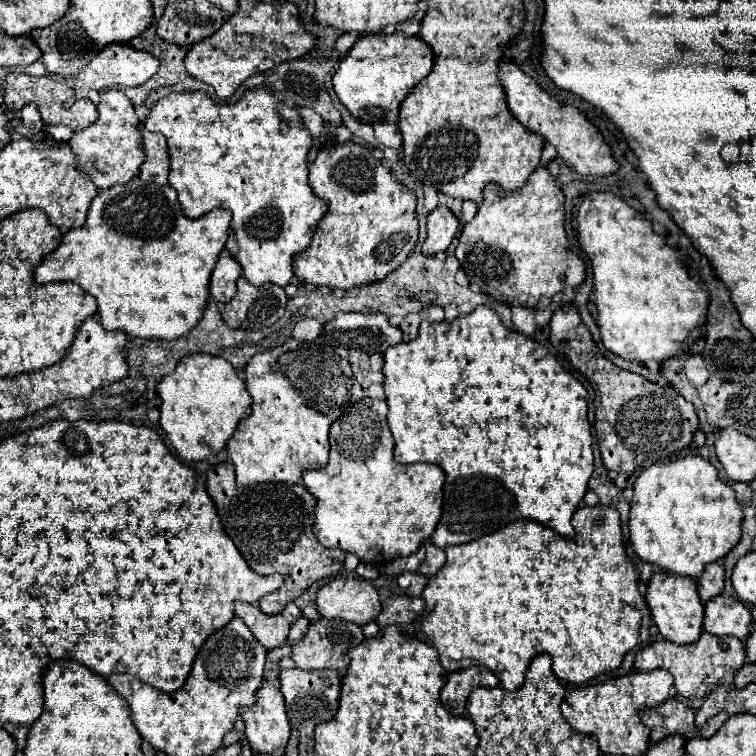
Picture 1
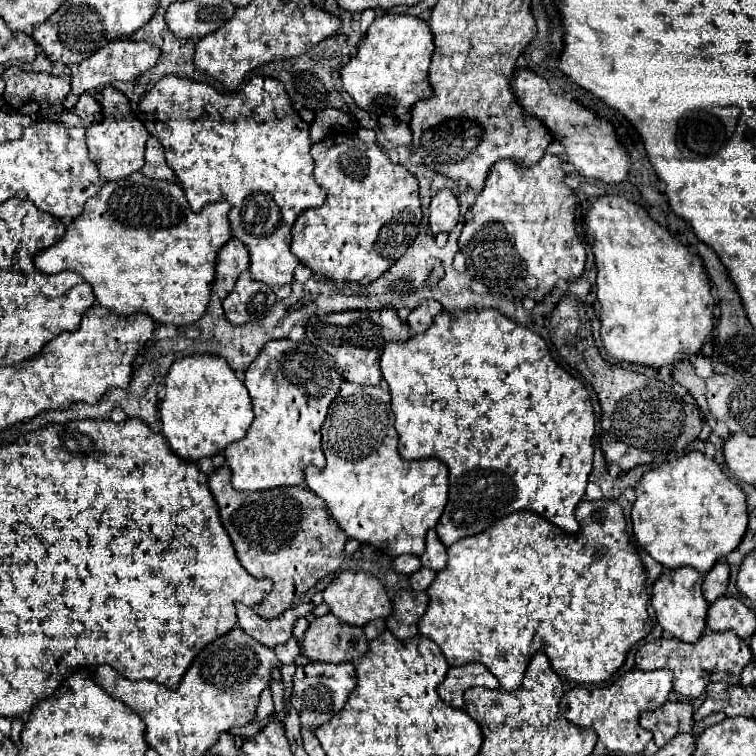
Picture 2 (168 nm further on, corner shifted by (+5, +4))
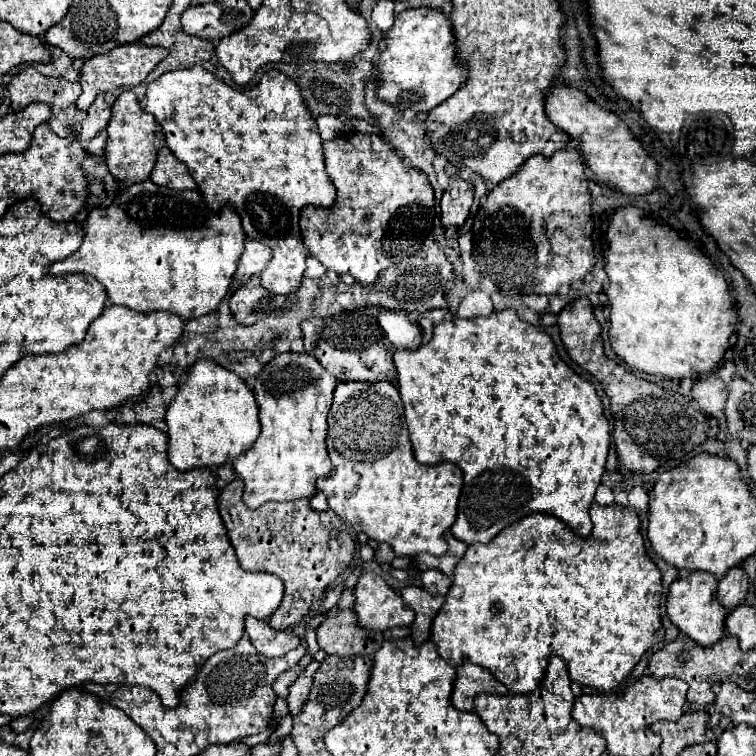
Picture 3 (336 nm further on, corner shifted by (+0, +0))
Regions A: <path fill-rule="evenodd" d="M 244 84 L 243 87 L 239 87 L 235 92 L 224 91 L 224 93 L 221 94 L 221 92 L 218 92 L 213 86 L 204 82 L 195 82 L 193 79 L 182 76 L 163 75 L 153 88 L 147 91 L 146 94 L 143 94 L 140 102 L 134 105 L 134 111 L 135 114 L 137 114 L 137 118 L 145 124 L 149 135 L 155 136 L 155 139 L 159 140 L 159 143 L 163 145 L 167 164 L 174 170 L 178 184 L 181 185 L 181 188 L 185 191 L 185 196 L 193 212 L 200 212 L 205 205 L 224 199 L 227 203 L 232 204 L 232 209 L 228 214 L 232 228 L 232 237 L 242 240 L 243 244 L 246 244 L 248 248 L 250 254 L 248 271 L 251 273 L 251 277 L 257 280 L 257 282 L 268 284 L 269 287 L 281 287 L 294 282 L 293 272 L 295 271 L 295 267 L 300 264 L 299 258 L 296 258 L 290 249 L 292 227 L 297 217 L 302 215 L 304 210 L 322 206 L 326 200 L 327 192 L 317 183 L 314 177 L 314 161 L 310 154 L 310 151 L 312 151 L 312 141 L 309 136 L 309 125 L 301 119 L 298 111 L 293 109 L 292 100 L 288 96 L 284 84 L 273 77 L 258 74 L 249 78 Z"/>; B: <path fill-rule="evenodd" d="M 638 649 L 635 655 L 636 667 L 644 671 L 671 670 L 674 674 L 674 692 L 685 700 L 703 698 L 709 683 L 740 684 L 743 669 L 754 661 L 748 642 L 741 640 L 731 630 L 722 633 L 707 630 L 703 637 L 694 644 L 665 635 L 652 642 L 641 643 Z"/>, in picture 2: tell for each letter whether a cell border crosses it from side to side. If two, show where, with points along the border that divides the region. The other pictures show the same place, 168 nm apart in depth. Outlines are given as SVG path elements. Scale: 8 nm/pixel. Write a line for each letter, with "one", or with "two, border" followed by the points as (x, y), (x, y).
A: one
B: one

